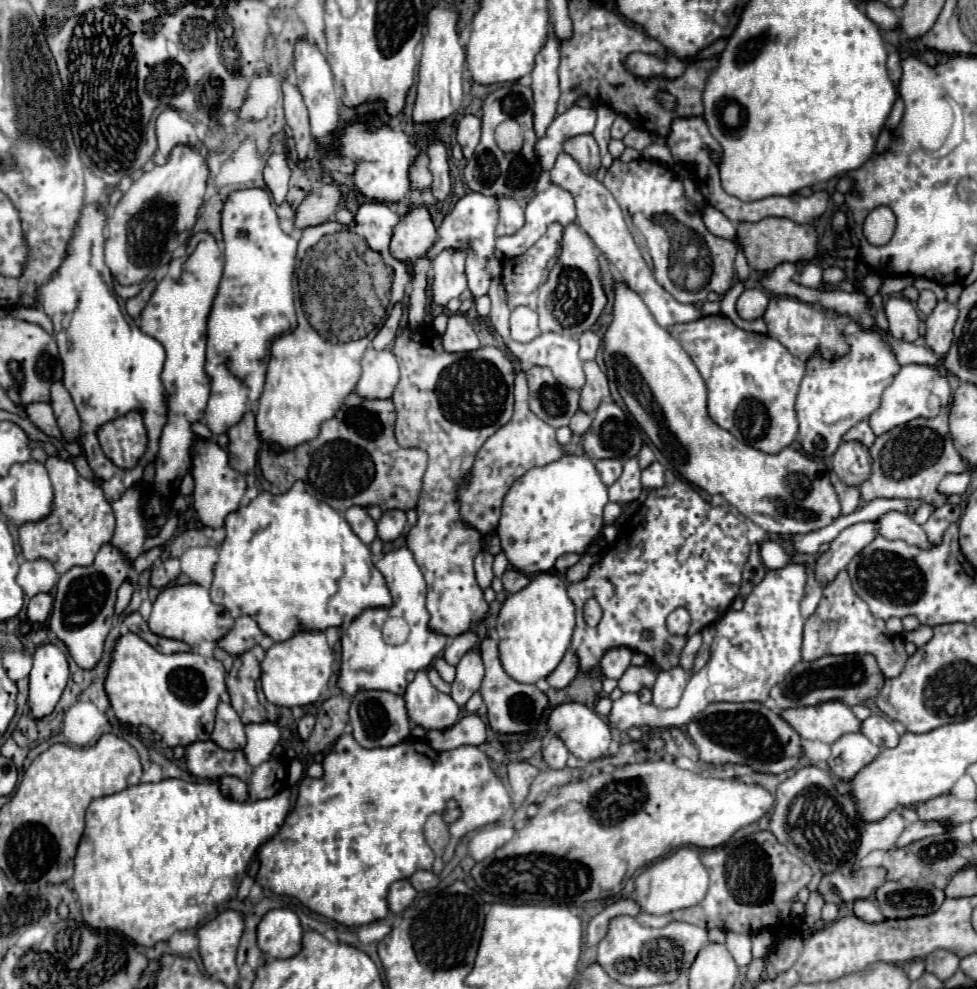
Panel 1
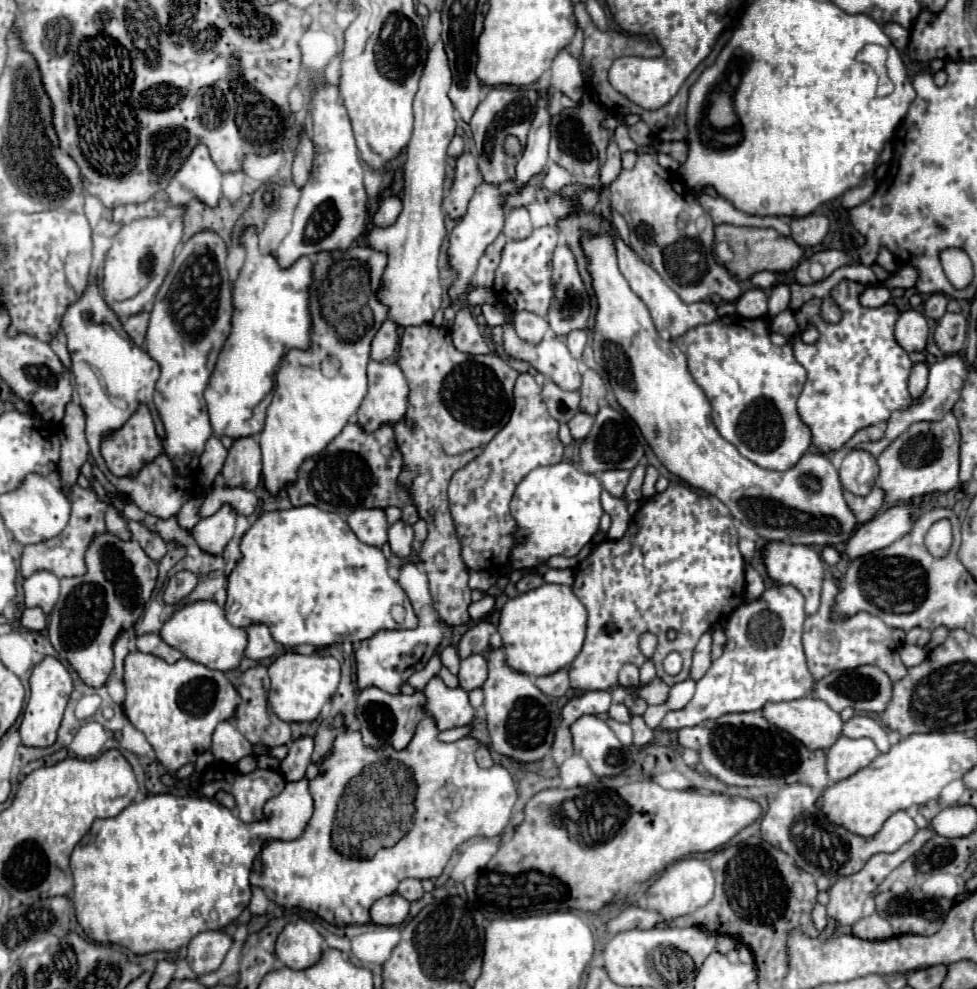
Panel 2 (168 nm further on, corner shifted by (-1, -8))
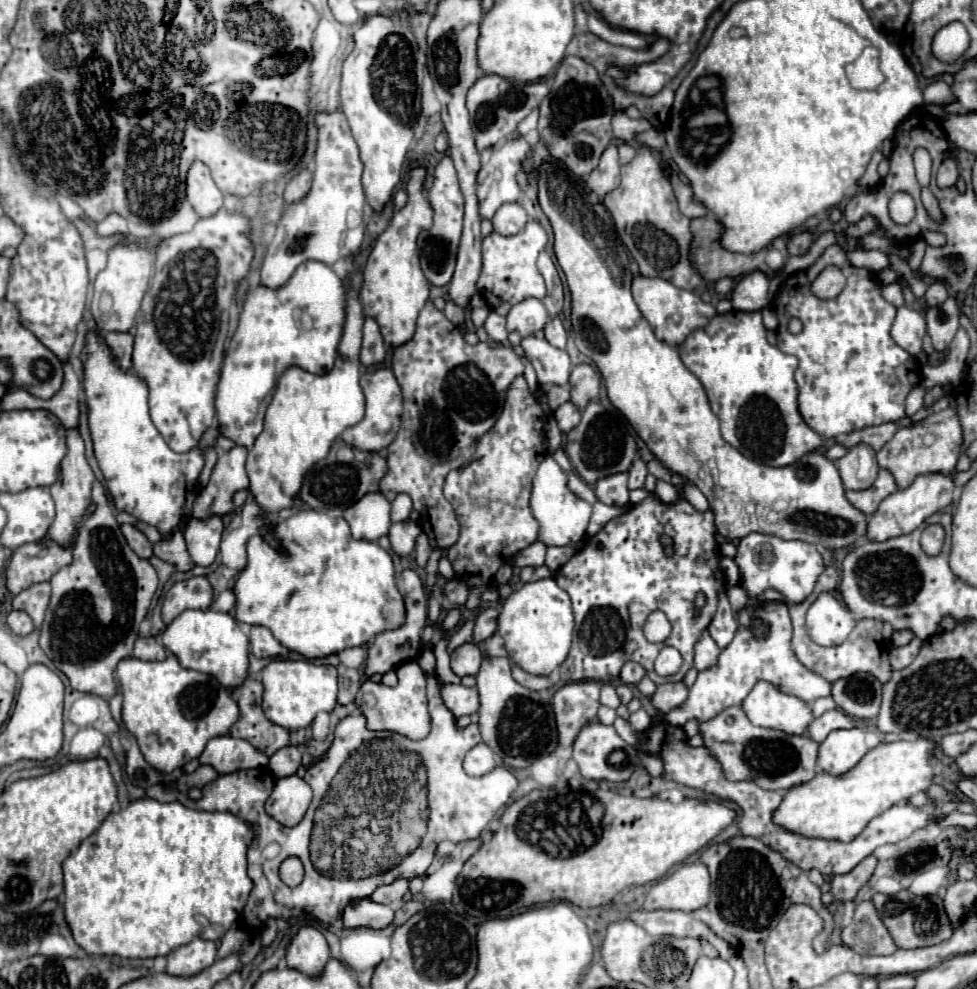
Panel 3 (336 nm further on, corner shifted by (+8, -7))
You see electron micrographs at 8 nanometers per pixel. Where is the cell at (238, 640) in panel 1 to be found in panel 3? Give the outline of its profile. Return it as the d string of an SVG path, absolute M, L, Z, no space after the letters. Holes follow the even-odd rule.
M252 627L250 629L250 653L258 659L264 657L278 657L284 653L284 647L272 637L270 629L266 627Z

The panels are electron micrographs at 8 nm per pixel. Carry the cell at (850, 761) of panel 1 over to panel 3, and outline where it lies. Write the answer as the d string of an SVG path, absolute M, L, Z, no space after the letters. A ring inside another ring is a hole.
M840 729L832 731L824 743L820 743L818 767L830 775L842 775L856 767L868 753L864 743L864 729Z

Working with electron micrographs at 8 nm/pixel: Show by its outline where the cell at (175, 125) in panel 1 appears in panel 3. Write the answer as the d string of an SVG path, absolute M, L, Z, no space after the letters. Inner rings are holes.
M200 161L192 163L186 177L186 201L200 217L210 217L222 207L222 191L212 181L208 167Z

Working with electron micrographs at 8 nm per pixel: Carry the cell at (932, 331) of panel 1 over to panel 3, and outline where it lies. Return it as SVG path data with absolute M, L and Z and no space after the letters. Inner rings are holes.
M952 297L946 299L942 305L930 307L926 311L928 335L936 351L944 351L950 345L950 341L958 331L958 319L960 319L960 311L956 307L956 299Z

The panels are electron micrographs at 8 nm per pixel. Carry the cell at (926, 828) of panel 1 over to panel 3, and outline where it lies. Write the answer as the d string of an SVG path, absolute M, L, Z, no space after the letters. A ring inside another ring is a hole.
M874 855L866 857L864 861L860 861L850 873L846 875L834 875L834 887L830 889L830 893L834 895L836 903L848 903L854 901L860 887L868 883L868 879L872 877L874 869L876 869L878 859Z

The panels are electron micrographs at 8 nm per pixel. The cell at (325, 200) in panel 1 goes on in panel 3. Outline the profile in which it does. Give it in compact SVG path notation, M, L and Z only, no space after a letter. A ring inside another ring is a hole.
M318 111L314 121L318 129L318 145L312 187L304 199L290 203L278 221L276 235L266 251L260 273L260 283L266 287L284 285L294 269L304 261L316 259L332 265L338 259L354 255L364 237L362 161L348 121L342 111Z

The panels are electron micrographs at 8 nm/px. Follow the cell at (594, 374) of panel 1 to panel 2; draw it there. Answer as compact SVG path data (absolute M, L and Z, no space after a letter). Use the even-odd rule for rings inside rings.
M587 370L583 374L583 384L579 388L581 392L581 410L595 416L599 410L599 404L603 402L607 388L605 382L601 380L601 376L595 370Z

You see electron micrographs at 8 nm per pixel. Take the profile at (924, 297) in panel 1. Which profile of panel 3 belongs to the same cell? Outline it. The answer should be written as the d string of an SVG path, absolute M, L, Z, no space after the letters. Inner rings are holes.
M940 281L932 283L932 285L928 287L924 299L926 299L926 305L928 305L928 307L936 307L936 305L944 303L944 299L948 299L948 289L946 289L946 285L940 283Z

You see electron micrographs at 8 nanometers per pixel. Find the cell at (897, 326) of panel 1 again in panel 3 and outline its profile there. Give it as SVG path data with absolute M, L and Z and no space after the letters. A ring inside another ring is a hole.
M900 307L896 321L892 325L892 339L910 355L918 355L922 351L922 339L926 335L924 317L910 307Z

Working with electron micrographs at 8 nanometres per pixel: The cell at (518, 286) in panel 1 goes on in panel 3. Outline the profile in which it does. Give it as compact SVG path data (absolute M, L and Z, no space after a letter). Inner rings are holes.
M538 221L526 223L524 231L512 237L504 237L498 233L492 233L482 243L482 273L476 283L478 293L484 297L484 301L498 311L500 315L506 315L512 305L524 301L524 299L544 299L546 287L540 271L536 269L536 257L546 247L548 235L544 227Z

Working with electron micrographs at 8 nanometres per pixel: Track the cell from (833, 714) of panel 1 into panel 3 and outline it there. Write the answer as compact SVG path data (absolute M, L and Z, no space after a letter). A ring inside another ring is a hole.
M760 681L742 703L744 713L758 727L770 727L788 735L806 735L814 715L808 703L780 693L774 685Z

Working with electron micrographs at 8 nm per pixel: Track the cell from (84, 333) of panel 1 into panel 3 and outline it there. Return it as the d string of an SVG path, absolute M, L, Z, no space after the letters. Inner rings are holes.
M98 331L86 333L80 363L94 457L104 473L106 487L114 497L116 507L154 525L162 533L178 527L192 511L184 495L186 483L198 479L204 467L204 449L214 445L214 429L206 431L196 449L184 455L174 453L150 421L146 383L132 371L120 369Z

